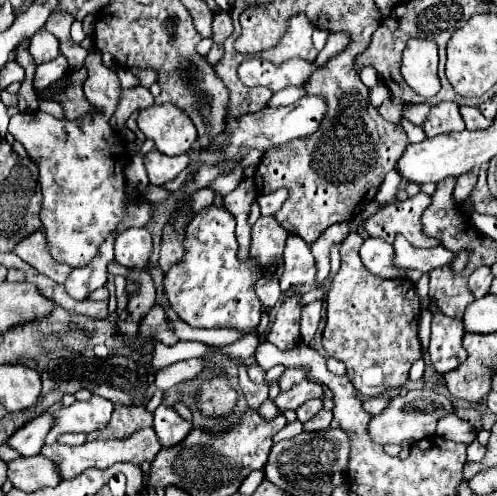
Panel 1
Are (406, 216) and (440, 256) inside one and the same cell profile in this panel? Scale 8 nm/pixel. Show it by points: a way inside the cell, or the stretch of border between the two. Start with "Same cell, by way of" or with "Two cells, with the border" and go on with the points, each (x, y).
Two cells, with the border (392, 244), (395, 242), (395, 239), (398, 236), (402, 236), (402, 238), (405, 238), (413, 247), (416, 248), (435, 248), (442, 244)

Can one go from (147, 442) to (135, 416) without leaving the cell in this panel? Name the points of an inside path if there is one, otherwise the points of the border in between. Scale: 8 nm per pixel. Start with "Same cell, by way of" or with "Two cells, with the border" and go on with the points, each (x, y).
Two cells, with the border (99, 440), (120, 439), (132, 435), (135, 431), (139, 431), (139, 429), (144, 429), (153, 426)

